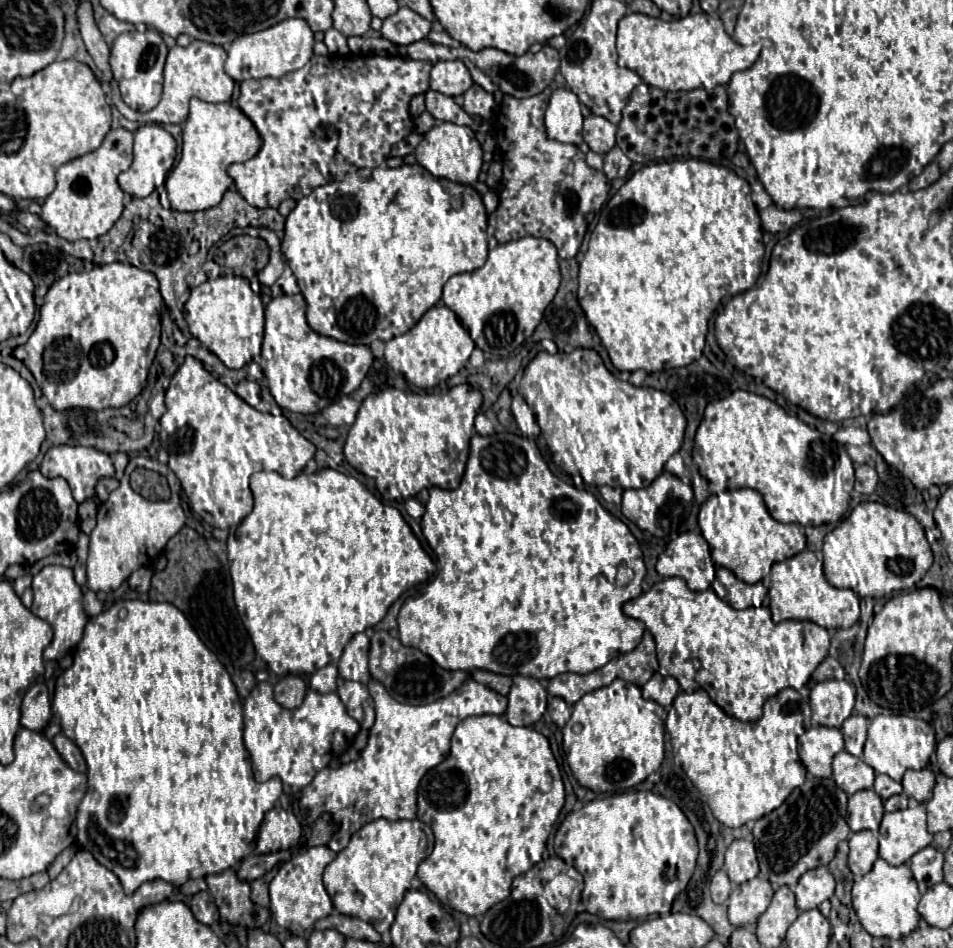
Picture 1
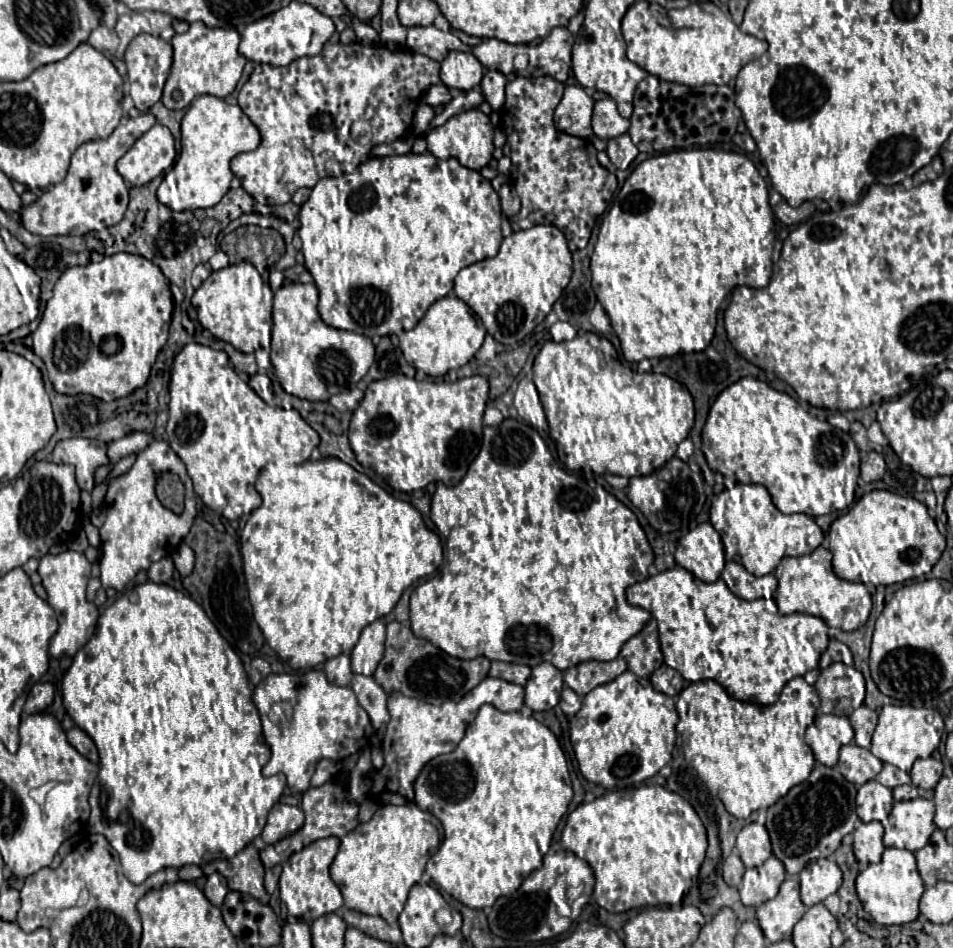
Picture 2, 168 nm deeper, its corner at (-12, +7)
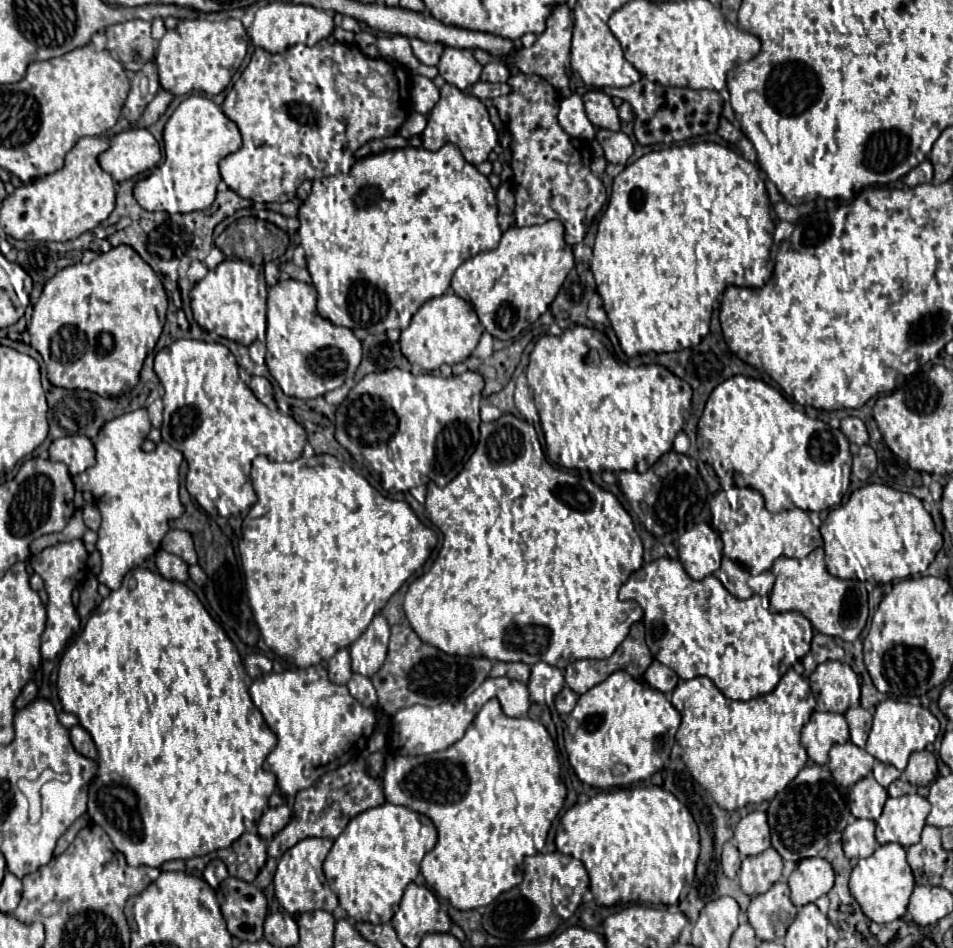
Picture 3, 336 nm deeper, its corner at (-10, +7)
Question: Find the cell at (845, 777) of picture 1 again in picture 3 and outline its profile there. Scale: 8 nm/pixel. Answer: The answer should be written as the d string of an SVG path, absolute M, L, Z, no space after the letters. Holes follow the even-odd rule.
M850 741L842 745L834 745L830 749L828 769L834 775L834 779L844 787L852 787L856 781L870 775L872 765L874 765L874 757Z

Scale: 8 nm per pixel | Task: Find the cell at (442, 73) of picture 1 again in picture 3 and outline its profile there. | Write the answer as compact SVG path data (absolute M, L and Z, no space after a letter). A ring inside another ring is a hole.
M444 47L444 53L438 63L438 71L446 83L466 91L480 79L482 65L474 59L470 49Z

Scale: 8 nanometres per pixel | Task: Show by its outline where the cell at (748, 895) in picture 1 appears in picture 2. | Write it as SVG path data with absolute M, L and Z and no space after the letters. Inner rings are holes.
M770 857L764 865L756 869L748 869L738 887L742 903L746 907L760 907L760 903L774 899L784 879L786 879L784 865L776 857Z

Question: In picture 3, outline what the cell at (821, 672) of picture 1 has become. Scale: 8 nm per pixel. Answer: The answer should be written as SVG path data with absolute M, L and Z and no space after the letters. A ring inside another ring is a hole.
M814 633L810 651L802 657L804 675L808 677L820 663L824 663L824 661L828 661L828 659L838 659L838 661L842 661L842 659L844 659L842 647L838 647L832 637L822 635L822 633Z

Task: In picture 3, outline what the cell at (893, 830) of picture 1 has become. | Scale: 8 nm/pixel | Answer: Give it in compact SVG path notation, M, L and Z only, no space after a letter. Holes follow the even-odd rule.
M902 795L888 799L880 819L876 821L876 841L880 845L896 841L902 847L920 841L922 827L930 813L930 803L920 795Z

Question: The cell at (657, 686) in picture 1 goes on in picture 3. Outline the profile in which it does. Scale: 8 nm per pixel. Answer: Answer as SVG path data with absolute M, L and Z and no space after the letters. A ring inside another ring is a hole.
M652 661L652 665L644 673L644 679L650 687L654 687L662 693L670 693L678 683L678 675L670 667L666 667L658 661Z

